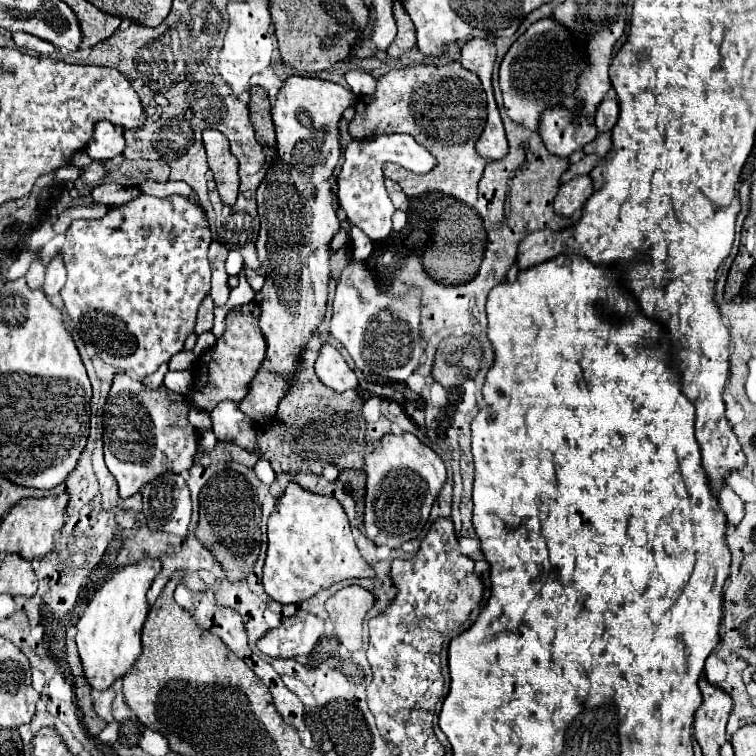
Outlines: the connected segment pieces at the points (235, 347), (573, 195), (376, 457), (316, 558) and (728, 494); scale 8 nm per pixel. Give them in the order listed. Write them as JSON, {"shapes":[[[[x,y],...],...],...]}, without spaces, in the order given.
{"shapes":[[[[253,301],[231,309],[225,319],[227,327],[223,337],[215,343],[215,347],[207,351],[207,355],[201,355],[197,359],[193,373],[193,403],[199,409],[213,411],[217,403],[227,399],[239,403],[249,393],[249,385],[257,375],[257,369],[261,367],[267,353],[267,343],[259,329],[259,313],[261,309]]],[[[579,175],[579,177],[575,177],[559,187],[559,193],[553,201],[553,207],[555,207],[557,215],[573,217],[573,213],[583,207],[583,203],[589,199],[591,193],[593,193],[591,177]]],[[[387,433],[381,437],[379,447],[365,455],[365,475],[365,535],[375,545],[387,545],[391,549],[417,539],[447,477],[443,459],[413,433]]],[[[297,483],[287,485],[269,517],[267,531],[269,549],[263,567],[263,585],[267,595],[279,603],[301,603],[339,581],[375,575],[361,557],[339,503],[325,495],[301,491]]],[[[725,485],[719,493],[719,503],[721,503],[721,511],[725,513],[727,517],[727,525],[731,527],[737,527],[743,519],[743,501],[731,491],[729,485]]]]}

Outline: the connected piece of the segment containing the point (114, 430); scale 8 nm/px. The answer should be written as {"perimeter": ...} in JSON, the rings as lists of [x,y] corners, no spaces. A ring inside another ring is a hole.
{"perimeter":[[[125,373],[115,375],[103,413],[103,443],[105,443],[105,465],[119,485],[119,497],[127,499],[135,495],[143,485],[151,483],[153,479],[157,479],[167,471],[179,475],[191,469],[193,455],[197,451],[197,431],[189,423],[187,411],[189,411],[189,401],[185,395],[173,393],[167,387],[159,387],[151,391],[141,381],[131,379]]]}

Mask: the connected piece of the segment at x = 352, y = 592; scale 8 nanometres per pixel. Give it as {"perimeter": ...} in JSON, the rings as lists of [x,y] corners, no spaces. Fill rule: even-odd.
{"perimeter":[[[359,585],[343,587],[327,599],[327,613],[335,625],[333,635],[341,641],[341,647],[361,647],[363,619],[373,605],[373,593]]]}

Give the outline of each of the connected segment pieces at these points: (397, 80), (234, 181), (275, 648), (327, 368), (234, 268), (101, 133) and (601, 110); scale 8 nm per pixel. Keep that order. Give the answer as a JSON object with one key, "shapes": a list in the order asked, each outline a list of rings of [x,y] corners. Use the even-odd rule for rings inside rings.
{"shapes":[[[[459,63],[443,67],[419,65],[389,71],[379,77],[377,91],[371,99],[365,95],[355,105],[357,113],[349,125],[353,139],[365,135],[409,133],[423,147],[437,157],[437,167],[427,175],[417,175],[395,164],[385,164],[385,177],[399,183],[409,197],[439,191],[473,205],[477,199],[477,183],[483,175],[487,161],[475,151],[475,143],[483,131],[485,93],[475,73],[463,69]]],[[[205,129],[203,143],[207,149],[209,169],[215,173],[219,197],[225,205],[233,205],[237,199],[237,189],[239,189],[237,157],[231,153],[227,137],[217,129]]],[[[301,613],[283,619],[277,629],[271,629],[257,641],[257,647],[267,657],[291,659],[297,655],[309,655],[323,633],[325,623],[319,617]]],[[[323,345],[315,363],[315,375],[333,391],[357,389],[357,375],[333,345]]],[[[231,251],[229,257],[227,257],[227,273],[229,273],[229,275],[235,275],[235,273],[241,271],[241,267],[243,267],[243,257],[241,257],[241,253],[239,253],[239,251]]],[[[99,121],[95,125],[93,139],[87,143],[85,151],[93,161],[109,161],[121,155],[125,149],[123,135],[109,121]]],[[[605,99],[601,101],[601,105],[597,107],[597,113],[595,113],[595,127],[597,127],[597,133],[605,133],[605,131],[611,131],[615,127],[619,119],[619,105],[617,105],[617,99]]]]}

